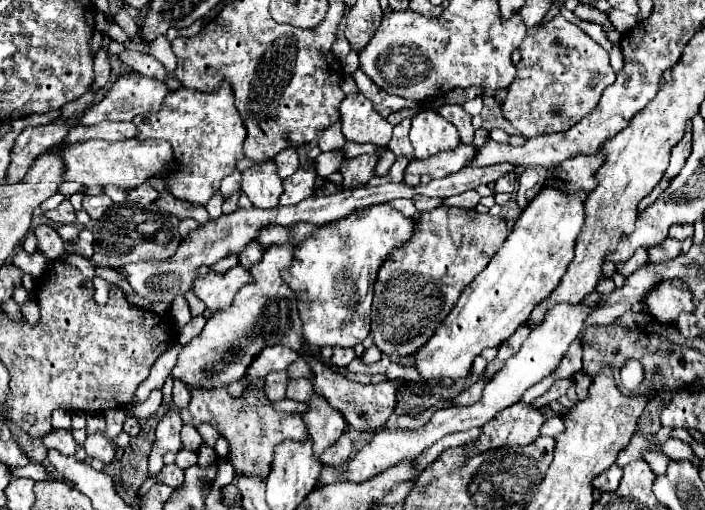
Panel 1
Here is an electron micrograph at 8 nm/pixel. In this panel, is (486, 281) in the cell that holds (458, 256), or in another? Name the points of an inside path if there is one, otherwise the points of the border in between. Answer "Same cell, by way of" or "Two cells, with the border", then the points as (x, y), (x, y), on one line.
Two cells, with the border (446, 319), (454, 305), (458, 302), (462, 291), (486, 268), (486, 265), (496, 255), (509, 233)

